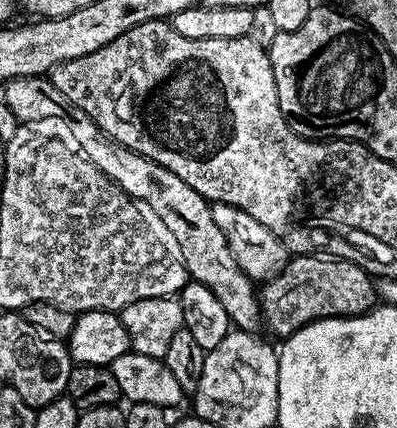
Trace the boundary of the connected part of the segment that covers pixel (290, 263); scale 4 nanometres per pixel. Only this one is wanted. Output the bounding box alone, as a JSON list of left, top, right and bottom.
[258,255,377,337]

